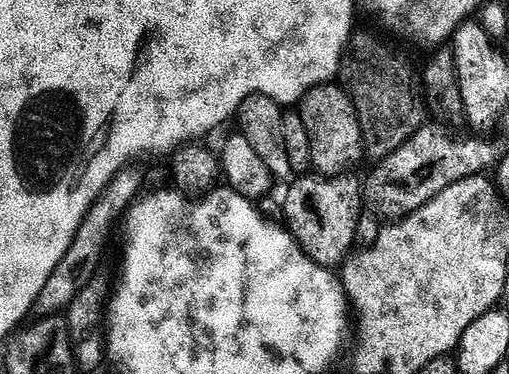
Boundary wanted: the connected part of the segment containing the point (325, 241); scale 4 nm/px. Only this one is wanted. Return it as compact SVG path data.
M311 178L291 185L282 203L283 224L295 243L318 266L334 269L351 254L350 246L358 235L358 199L333 187L333 182Z

